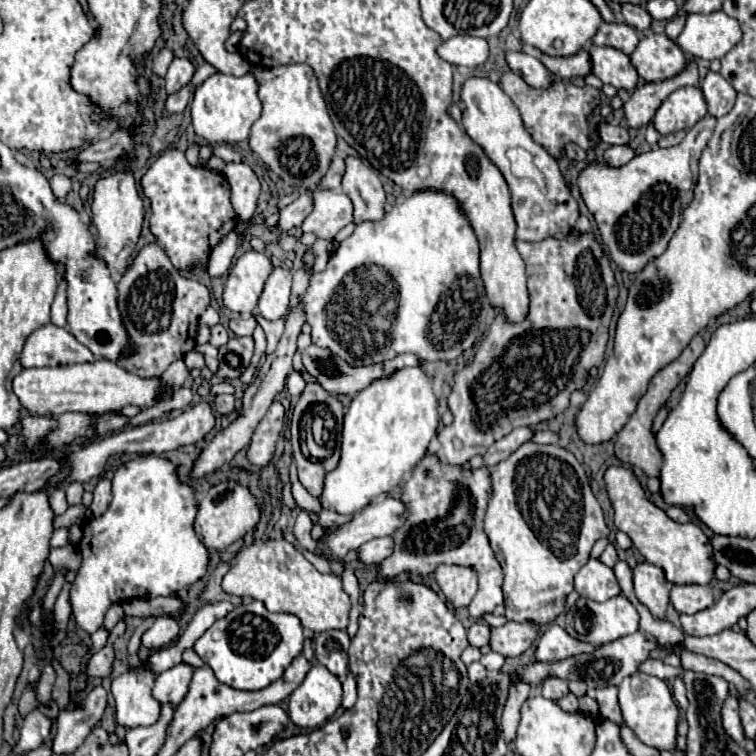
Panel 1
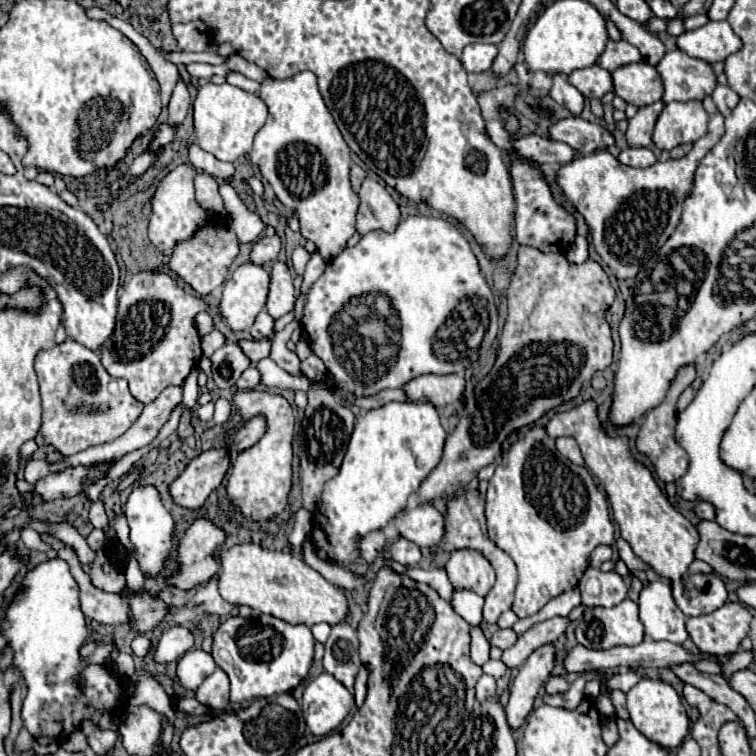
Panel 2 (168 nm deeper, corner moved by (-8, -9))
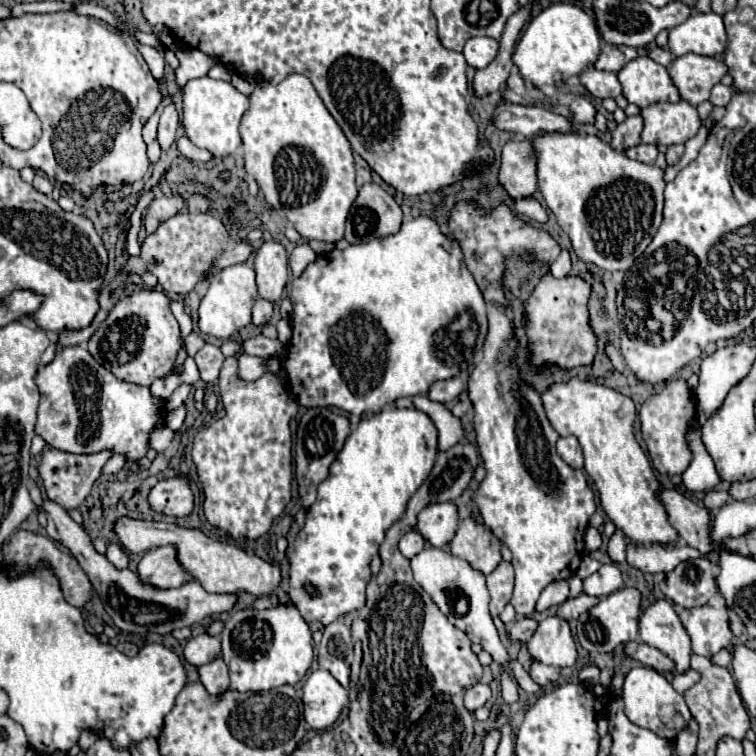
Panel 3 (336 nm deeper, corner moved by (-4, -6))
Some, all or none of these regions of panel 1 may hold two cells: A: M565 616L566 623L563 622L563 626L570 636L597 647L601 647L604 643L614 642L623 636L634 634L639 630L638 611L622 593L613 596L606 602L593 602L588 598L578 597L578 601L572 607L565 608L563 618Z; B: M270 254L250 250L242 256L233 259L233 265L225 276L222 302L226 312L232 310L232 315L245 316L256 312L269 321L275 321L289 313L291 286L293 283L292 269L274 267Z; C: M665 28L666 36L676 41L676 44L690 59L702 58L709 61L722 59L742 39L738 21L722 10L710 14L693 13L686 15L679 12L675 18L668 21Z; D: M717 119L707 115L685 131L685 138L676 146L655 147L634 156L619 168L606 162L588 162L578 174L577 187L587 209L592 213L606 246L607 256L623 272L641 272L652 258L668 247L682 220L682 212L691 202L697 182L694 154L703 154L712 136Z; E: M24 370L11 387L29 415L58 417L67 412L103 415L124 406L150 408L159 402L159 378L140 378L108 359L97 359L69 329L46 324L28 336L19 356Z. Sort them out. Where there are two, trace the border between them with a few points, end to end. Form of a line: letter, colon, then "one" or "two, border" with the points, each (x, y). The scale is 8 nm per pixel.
A: one
B: two, border (274, 267), (265, 279), (262, 291), (257, 299), (256, 311)
C: two, border (687, 15), (683, 27), (675, 38), (676, 40)
D: one
E: two, border (97, 359), (92, 362), (28, 367), (24, 369)

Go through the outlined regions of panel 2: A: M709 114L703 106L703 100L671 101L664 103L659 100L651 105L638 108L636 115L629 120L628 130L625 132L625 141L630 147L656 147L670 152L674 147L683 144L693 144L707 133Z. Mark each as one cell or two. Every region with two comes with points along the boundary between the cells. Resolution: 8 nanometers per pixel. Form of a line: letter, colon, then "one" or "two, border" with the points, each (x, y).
A: two, border (665, 104), (659, 112), (652, 131), (653, 146)

